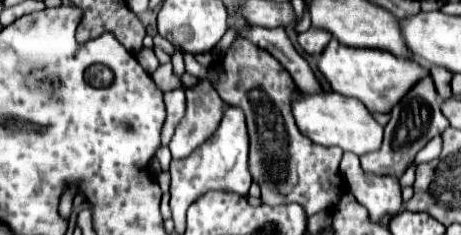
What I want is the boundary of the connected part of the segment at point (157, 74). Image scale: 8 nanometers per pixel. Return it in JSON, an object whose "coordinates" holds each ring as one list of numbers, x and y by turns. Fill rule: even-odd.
{"coordinates":[[161,64,153,74,151,78,157,82,157,86,167,92,167,90,175,90,175,88,181,88,179,84,179,78,173,76,173,70,171,70,171,64]]}

